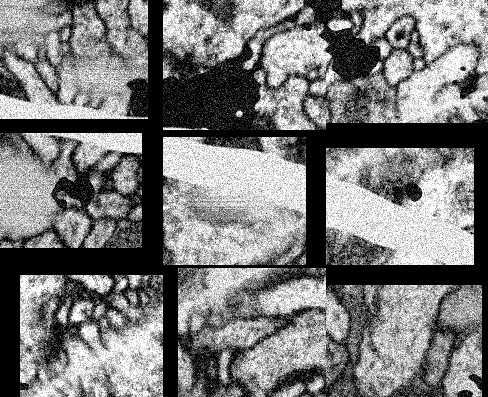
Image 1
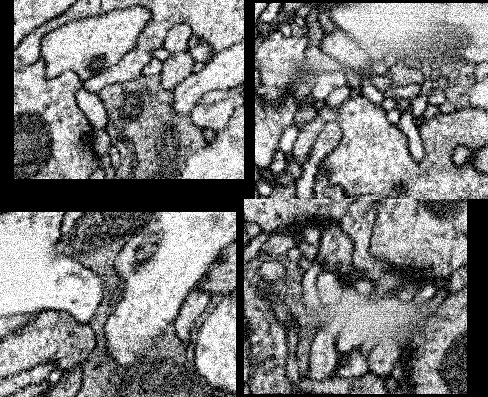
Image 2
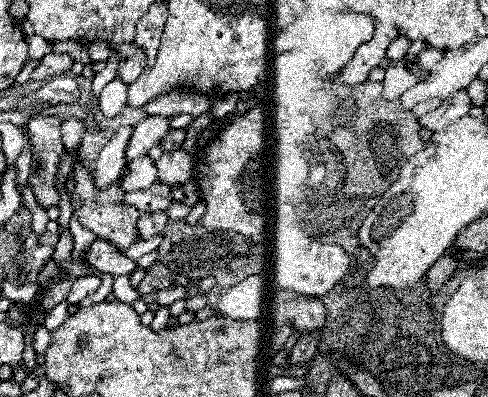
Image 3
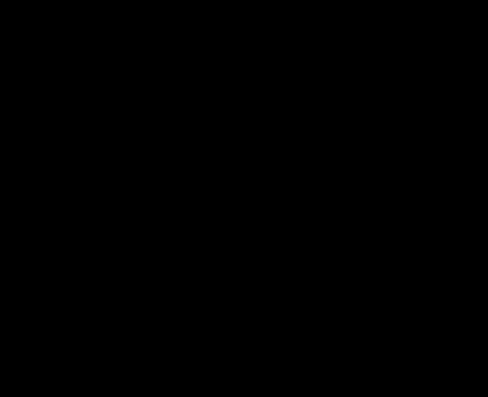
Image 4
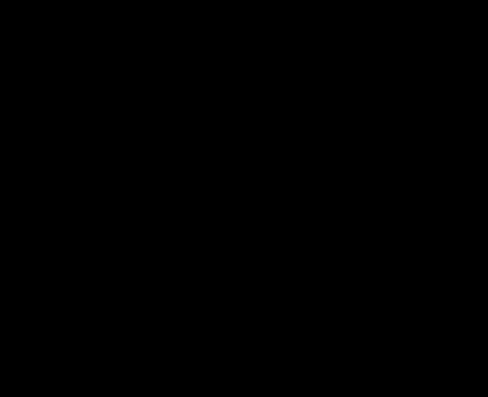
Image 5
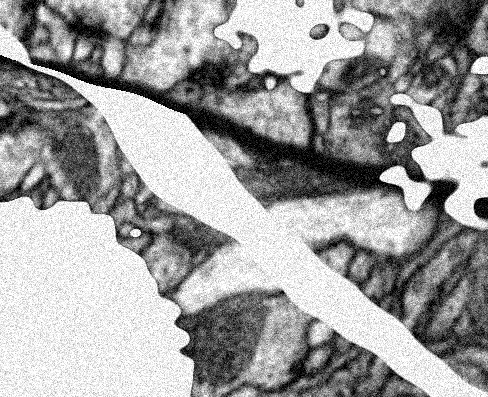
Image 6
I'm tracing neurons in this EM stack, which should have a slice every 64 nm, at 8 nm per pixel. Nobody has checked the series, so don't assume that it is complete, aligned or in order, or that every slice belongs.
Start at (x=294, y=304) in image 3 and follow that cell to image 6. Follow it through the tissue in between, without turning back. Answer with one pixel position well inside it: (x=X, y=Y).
(x=363, y=262)

